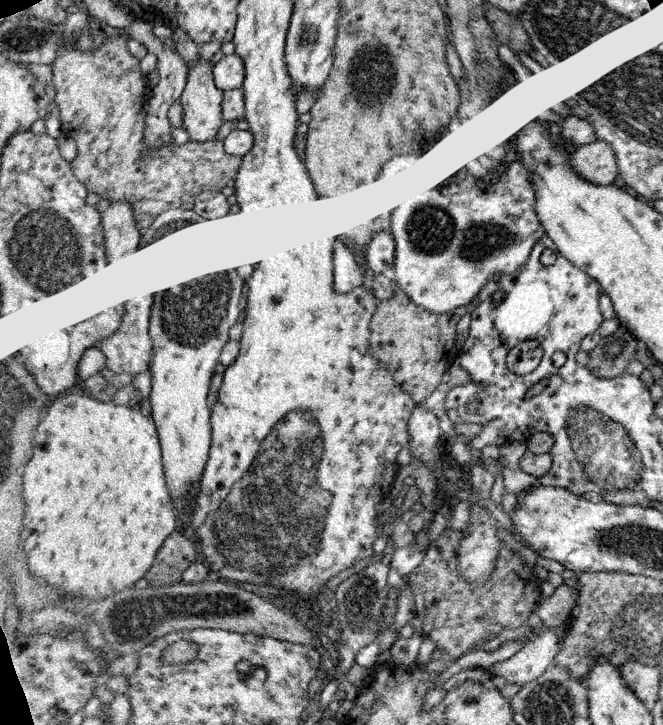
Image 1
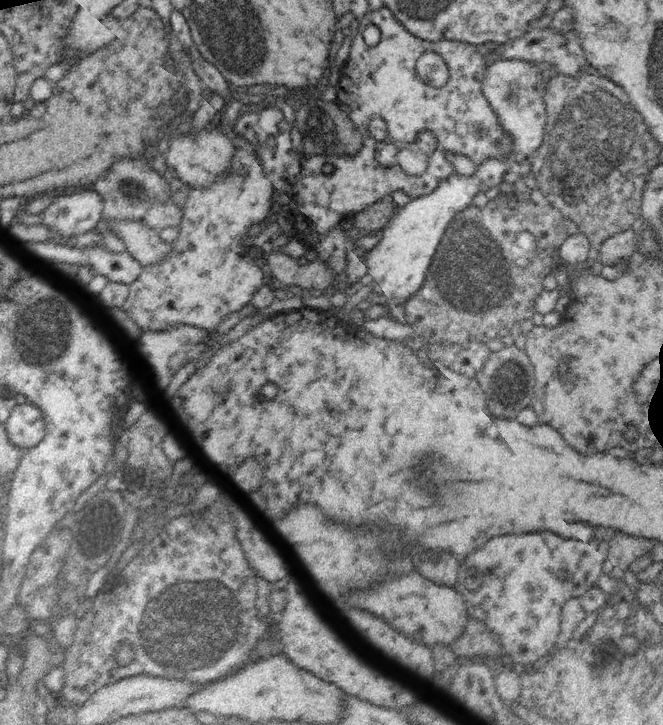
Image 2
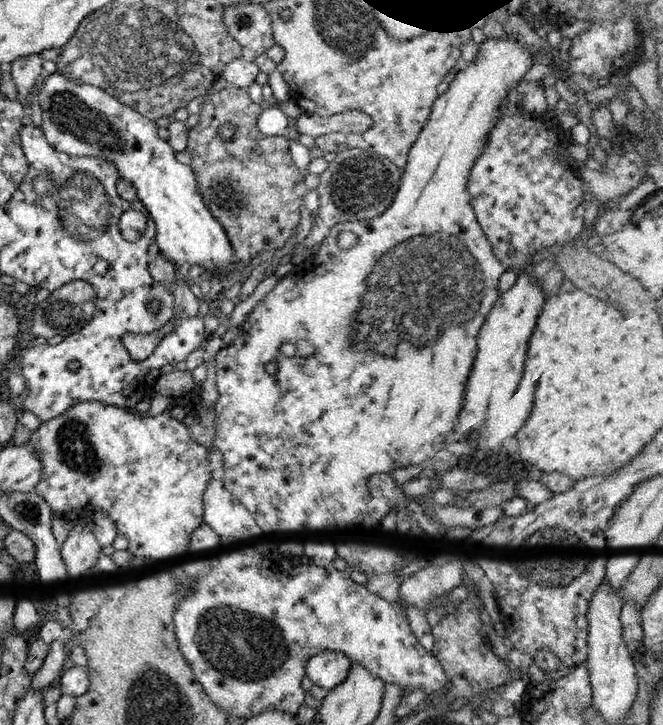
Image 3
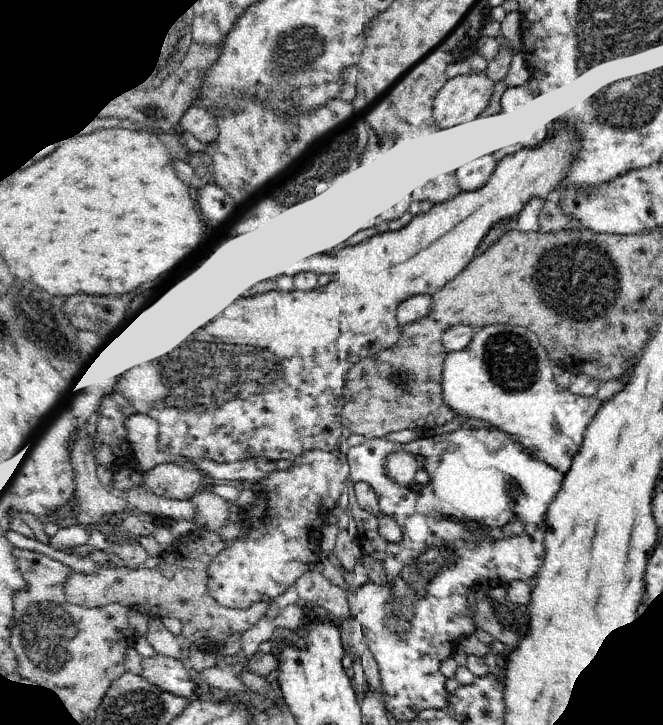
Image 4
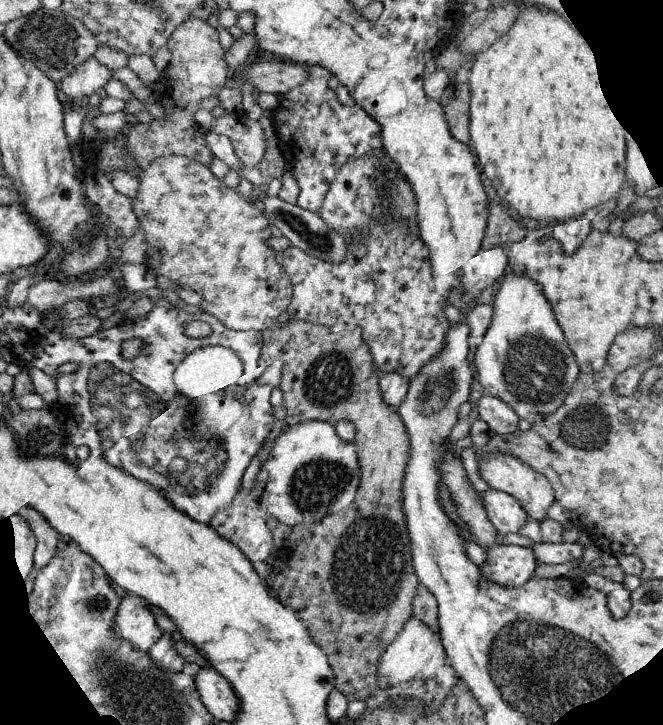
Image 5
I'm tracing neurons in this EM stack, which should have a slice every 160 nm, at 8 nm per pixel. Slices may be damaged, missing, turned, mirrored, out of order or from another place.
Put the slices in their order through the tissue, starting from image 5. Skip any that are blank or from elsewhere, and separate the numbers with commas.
5, 4, 1, 3, 2

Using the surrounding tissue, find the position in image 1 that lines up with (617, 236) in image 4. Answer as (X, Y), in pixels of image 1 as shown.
(352, 26)

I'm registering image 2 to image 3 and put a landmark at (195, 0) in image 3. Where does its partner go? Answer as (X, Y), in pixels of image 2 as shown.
(646, 183)

